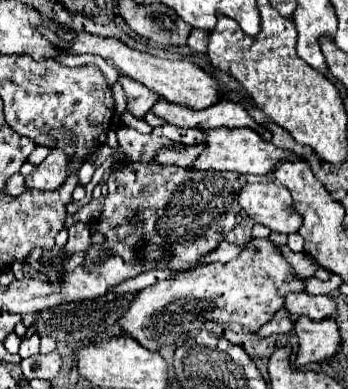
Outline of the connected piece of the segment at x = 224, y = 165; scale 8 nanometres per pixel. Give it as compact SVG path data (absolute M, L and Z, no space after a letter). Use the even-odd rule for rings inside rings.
M240 128L240 130L202 130L204 138L204 150L200 156L194 160L196 170L232 170L242 176L256 174L256 176L266 176L274 170L278 160L294 160L294 154L290 150L282 150L274 146L272 142L264 142L254 130Z

